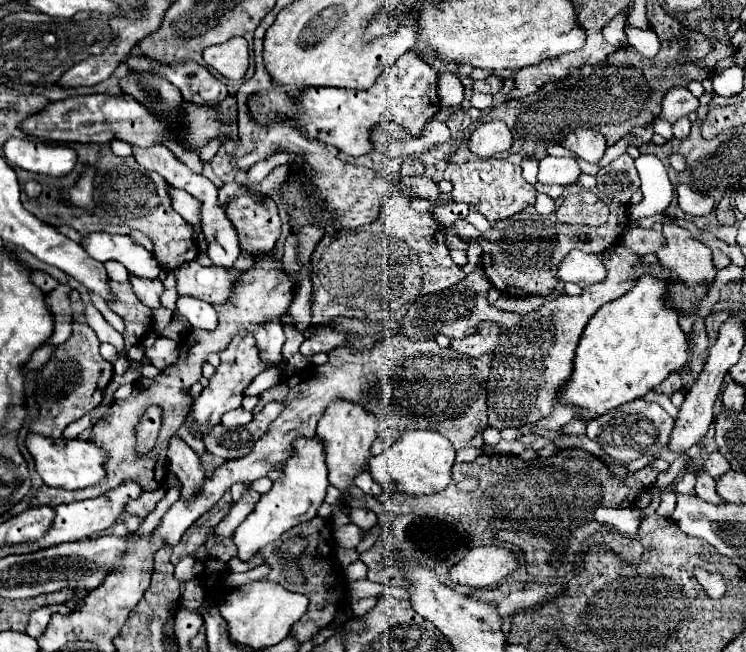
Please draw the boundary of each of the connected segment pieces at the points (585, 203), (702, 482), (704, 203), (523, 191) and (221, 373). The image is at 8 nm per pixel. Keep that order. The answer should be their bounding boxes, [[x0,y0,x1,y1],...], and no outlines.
[[558,191,608,225],[696,473,724,503],[676,185,714,215],[444,159,536,221],[186,331,264,435]]

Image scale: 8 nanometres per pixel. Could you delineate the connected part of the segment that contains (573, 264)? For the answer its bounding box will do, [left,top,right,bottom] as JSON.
[558,249,608,287]

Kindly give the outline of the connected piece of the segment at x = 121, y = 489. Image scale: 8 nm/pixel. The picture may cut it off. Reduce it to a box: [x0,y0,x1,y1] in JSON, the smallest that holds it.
[28,481,144,551]

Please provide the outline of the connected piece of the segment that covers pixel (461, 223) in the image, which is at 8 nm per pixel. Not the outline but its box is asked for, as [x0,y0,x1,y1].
[450,219,481,239]

